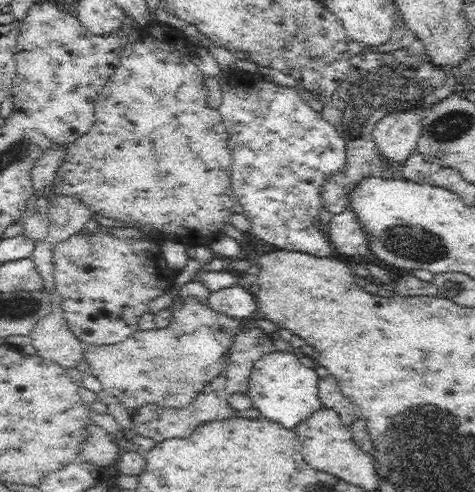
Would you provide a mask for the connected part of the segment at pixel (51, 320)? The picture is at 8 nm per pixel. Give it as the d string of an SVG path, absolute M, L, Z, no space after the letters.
M57 292L52 295L52 311L43 316L30 332L31 344L41 358L52 360L65 369L76 368L84 356L84 345L69 328Z

